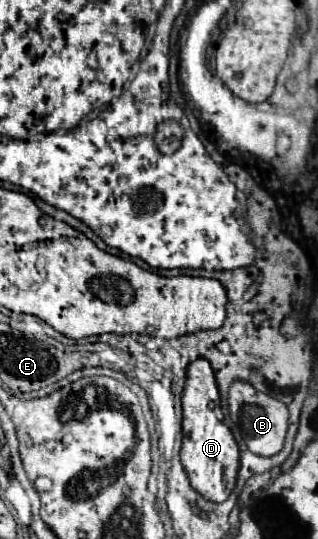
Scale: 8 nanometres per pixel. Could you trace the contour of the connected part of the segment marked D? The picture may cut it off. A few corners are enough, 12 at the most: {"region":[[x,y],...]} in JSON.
{"region":[[198,358],[182,390],[180,460],[192,488],[224,502],[240,452],[214,372]]}

